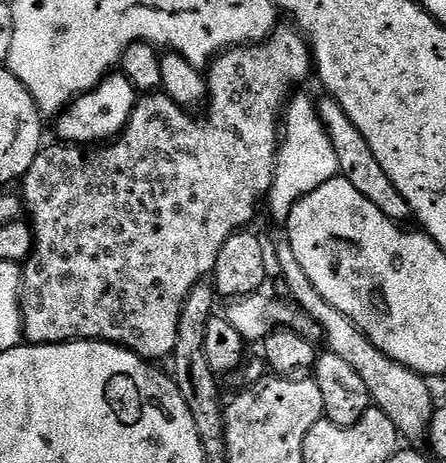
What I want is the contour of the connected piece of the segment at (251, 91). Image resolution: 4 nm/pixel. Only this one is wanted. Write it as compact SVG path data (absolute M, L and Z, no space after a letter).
M287 25L277 26L276 30L264 40L263 43L253 43L251 45L241 45L239 47L230 47L227 51L221 51L215 59L212 60L206 71L208 80L208 97L206 100L206 108L208 112L204 115L204 123L200 119L195 119L195 114L189 113L185 108L179 107L170 96L163 93L148 93L143 97L137 98L136 108L132 110L130 121L124 126L123 132L116 136L115 139L105 142L103 145L84 145L80 146L74 143L65 143L56 141L53 147L49 145L41 146L38 157L34 157L34 161L30 165L30 169L24 174L22 180L22 198L24 201L24 210L27 218L32 224L32 232L34 233L34 249L32 256L22 264L22 294L20 296L20 309L24 320L23 338L29 344L39 345L41 343L75 343L77 341L99 341L102 343L114 343L118 347L124 347L128 351L132 351L135 355L139 355L142 359L149 361L160 361L156 359L167 360L172 354L174 345L178 341L178 319L182 313L182 305L184 299L190 293L190 289L194 289L194 285L198 285L215 272L216 262L218 261L218 253L222 253L222 245L226 245L226 241L236 231L243 231L249 226L248 223L256 215L256 206L261 206L262 200L271 192L272 182L274 181L274 173L276 172L276 153L280 150L280 140L282 138L282 116L286 111L286 104L289 102L290 96L293 94L292 86L295 83L303 81L307 75L311 76L314 71L314 60L312 58L312 49L308 46L305 36L301 35L295 26Z

